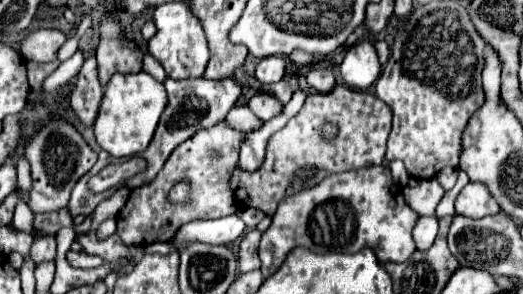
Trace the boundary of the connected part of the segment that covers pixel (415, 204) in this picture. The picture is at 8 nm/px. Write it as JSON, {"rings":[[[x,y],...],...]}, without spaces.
{"rings":[[[436,177],[420,181],[416,187],[404,189],[404,197],[408,199],[408,205],[416,213],[424,213],[424,215],[434,215],[434,209],[442,199],[442,195],[444,195],[444,189],[440,187]]]}

